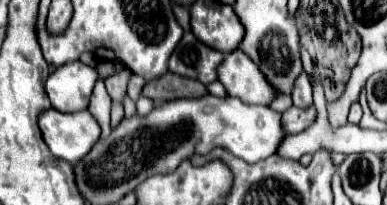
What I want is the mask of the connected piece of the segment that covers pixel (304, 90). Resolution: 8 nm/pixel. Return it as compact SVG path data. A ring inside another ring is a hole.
M302 72L296 78L294 88L292 88L292 100L294 100L294 106L300 106L300 108L306 108L312 104L312 88L310 88L306 72Z

